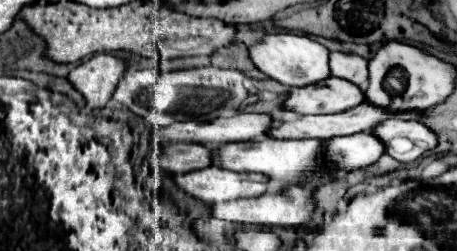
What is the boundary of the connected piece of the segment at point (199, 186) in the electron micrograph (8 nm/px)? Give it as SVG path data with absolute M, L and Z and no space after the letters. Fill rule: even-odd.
M216 166L174 176L174 182L182 192L206 204L260 196L268 188L268 176L264 174L232 172Z

